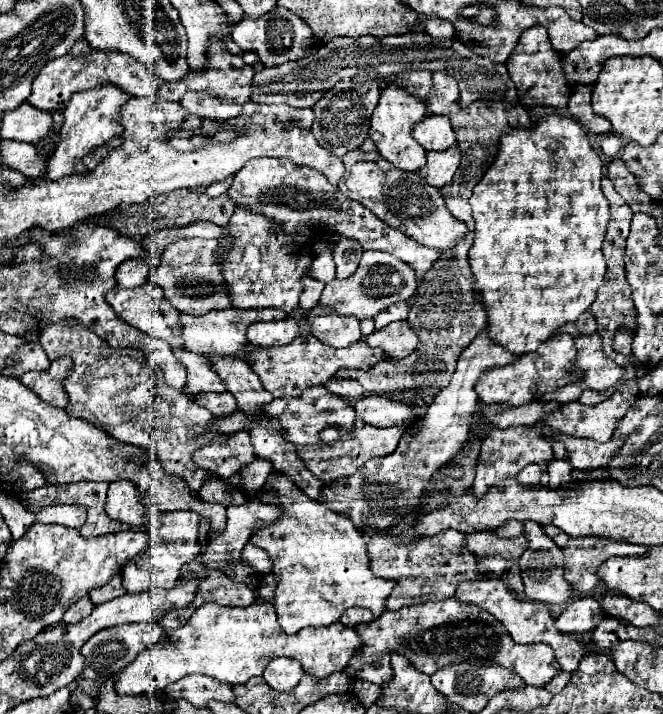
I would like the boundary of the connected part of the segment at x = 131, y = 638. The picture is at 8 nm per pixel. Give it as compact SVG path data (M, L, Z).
M148 622L122 624L122 626L112 626L112 628L104 628L104 630L96 632L80 648L80 654L86 658L86 668L84 668L80 678L84 678L84 680L98 680L98 678L106 678L108 674L126 668L126 664L132 662L144 648L154 646L160 640L162 632L164 630L158 624L148 624Z

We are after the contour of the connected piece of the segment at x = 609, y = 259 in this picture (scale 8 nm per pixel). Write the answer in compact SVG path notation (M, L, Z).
M616 230L618 232L618 240L604 240L602 244L602 252L604 252L604 258L606 258L606 264L608 264L608 272L606 272L606 284L600 288L590 312L592 316L596 318L596 332L602 336L602 348L604 348L604 354L610 358L610 360L616 360L620 362L620 354L616 354L612 350L612 338L616 334L616 330L620 326L634 326L636 324L636 310L634 310L634 304L632 304L632 296L630 296L630 284L626 280L626 268L624 268L624 248L626 248L626 232L622 230Z

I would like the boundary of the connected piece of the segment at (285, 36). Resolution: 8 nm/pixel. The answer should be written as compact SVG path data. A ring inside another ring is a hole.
M274 8L272 12L268 12L268 16L240 20L232 28L232 40L246 52L254 52L260 58L260 62L268 68L280 66L290 60L300 60L318 46L308 24L304 24L304 20L300 20L294 12L286 8Z

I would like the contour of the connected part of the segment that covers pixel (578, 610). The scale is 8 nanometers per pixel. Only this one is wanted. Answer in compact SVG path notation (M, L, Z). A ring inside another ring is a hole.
M578 598L560 614L556 628L564 634L590 632L600 624L600 614L604 618L604 610L596 598Z

